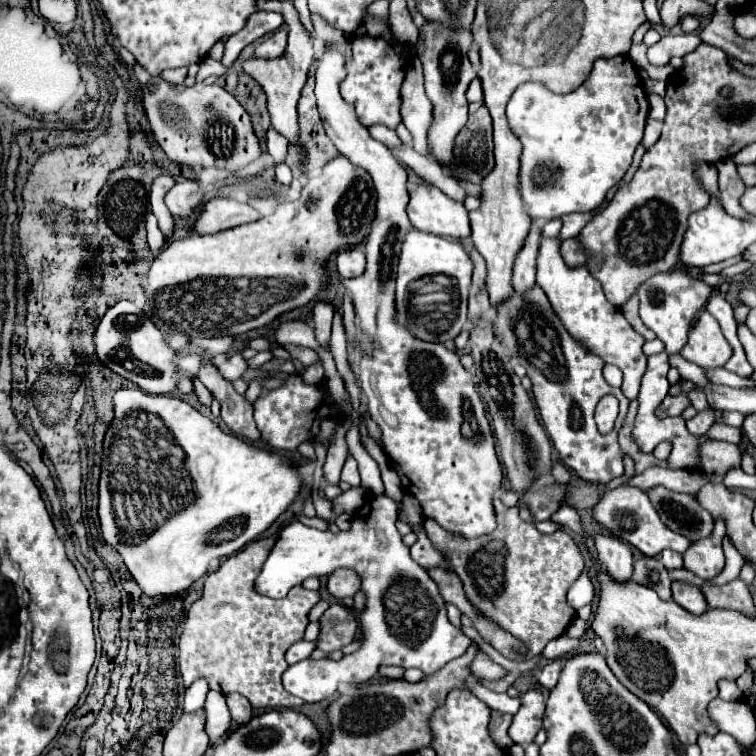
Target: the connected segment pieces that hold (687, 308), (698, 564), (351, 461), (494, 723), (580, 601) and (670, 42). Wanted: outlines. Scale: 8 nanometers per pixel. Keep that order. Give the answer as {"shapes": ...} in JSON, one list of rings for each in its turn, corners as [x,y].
{"shapes":[[[[672,269],[666,273],[656,273],[650,279],[646,279],[636,295],[640,297],[640,319],[648,329],[656,333],[660,341],[666,345],[666,353],[680,353],[688,339],[688,329],[698,313],[698,309],[708,301],[712,287],[706,285],[700,279],[694,279],[682,269]]],[[[724,521],[714,523],[714,531],[710,537],[704,537],[682,555],[686,569],[696,573],[702,579],[712,579],[724,569],[724,551],[722,551],[722,539],[724,539]]],[[[352,455],[346,457],[346,463],[344,463],[344,481],[350,483],[352,487],[360,487],[360,475],[358,475],[358,463]]],[[[492,713],[492,721],[490,721],[490,735],[494,739],[496,745],[500,745],[504,751],[508,751],[514,743],[508,737],[508,727],[510,727],[512,715],[502,715],[502,713]]],[[[582,573],[582,575],[578,577],[578,581],[576,581],[576,583],[570,587],[570,591],[568,591],[568,605],[570,605],[574,611],[578,611],[580,607],[588,605],[588,603],[592,601],[592,597],[594,597],[594,585],[592,585],[590,577],[588,577],[586,573]]],[[[696,33],[684,35],[664,35],[658,43],[648,47],[648,61],[652,65],[666,65],[672,57],[684,57],[688,51],[694,51],[702,41]]]]}

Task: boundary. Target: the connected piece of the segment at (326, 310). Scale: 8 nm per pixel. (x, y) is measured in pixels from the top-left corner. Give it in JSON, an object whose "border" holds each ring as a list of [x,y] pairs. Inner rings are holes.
{"border":[[[318,301],[314,305],[314,331],[320,345],[324,345],[330,339],[330,325],[334,317],[334,307],[328,301]]]}

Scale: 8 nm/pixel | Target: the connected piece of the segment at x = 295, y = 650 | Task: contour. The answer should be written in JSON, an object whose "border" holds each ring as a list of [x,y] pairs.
{"border":[[[296,641],[294,645],[290,645],[290,649],[286,651],[286,663],[294,665],[306,657],[310,657],[310,653],[314,651],[314,641]]]}

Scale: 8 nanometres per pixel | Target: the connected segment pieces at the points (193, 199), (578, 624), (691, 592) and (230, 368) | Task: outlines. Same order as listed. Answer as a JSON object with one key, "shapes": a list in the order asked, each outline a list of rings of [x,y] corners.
{"shapes":[[[[182,181],[176,183],[164,197],[166,207],[176,217],[192,215],[202,203],[202,191],[198,189],[196,181]]],[[[574,617],[574,619],[572,619],[572,623],[570,623],[570,627],[566,629],[566,633],[564,633],[564,635],[570,635],[570,637],[578,639],[578,637],[582,637],[582,635],[584,635],[584,631],[586,631],[586,621],[582,621],[580,617]]],[[[678,581],[672,583],[672,599],[686,611],[692,611],[694,615],[702,615],[708,609],[708,603],[704,601],[704,595],[700,589]]],[[[236,353],[236,355],[228,357],[228,359],[220,359],[220,361],[216,363],[216,369],[220,371],[220,375],[222,375],[226,381],[234,383],[234,381],[240,379],[240,375],[246,371],[246,359]]]]}

